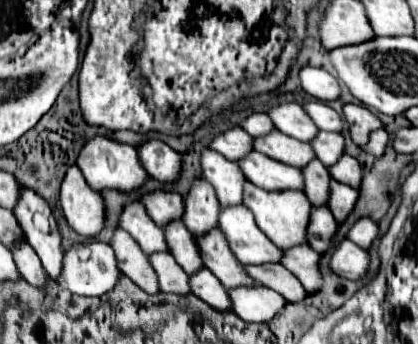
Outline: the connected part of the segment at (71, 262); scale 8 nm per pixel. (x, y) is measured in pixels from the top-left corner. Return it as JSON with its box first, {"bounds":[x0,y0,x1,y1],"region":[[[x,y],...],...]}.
{"bounds":[57,241,121,295],"region":[[[101,241],[77,243],[77,247],[71,247],[63,255],[63,269],[61,275],[57,277],[57,285],[75,295],[103,295],[115,287],[119,273],[121,271],[117,269],[113,249],[107,243]]]}

